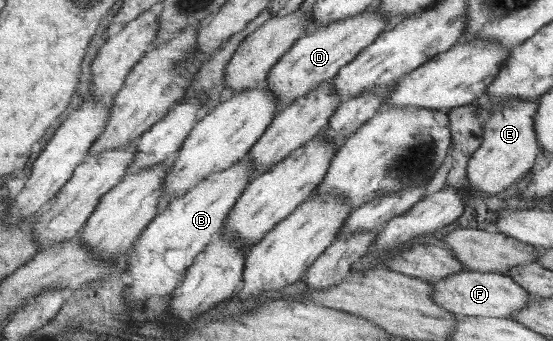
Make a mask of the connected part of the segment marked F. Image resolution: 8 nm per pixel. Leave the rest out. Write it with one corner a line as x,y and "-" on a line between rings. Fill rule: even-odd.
463,270
432,284
436,290
434,299
447,310
464,316
483,316
491,318
514,318
514,314
526,308
532,301
531,294
513,278
500,273
481,273

